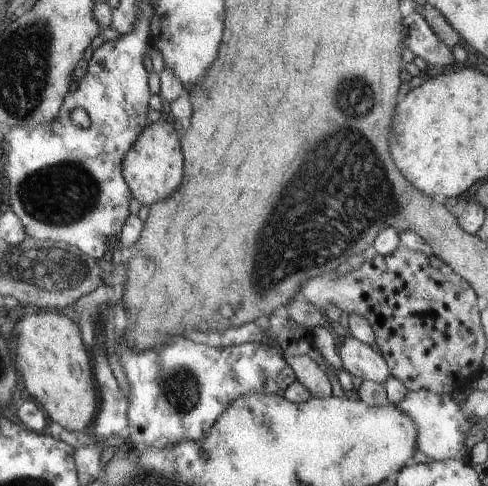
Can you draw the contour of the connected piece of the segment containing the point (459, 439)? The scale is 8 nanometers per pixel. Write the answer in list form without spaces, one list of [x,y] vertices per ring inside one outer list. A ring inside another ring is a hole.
[[[425,389],[406,391],[405,396],[396,405],[417,427],[419,452],[423,452],[431,461],[467,459],[469,450],[464,442],[471,425],[469,417],[466,417],[451,399],[451,394],[437,394]]]

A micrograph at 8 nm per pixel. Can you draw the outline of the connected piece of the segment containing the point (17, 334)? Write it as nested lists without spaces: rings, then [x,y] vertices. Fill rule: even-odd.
[[[38,311],[19,318],[7,335],[13,341],[15,362],[27,392],[53,423],[68,431],[82,431],[95,416],[95,386],[77,326],[61,312]]]

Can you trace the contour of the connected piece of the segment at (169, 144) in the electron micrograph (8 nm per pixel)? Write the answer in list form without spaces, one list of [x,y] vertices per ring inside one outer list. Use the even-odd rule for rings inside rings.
[[[159,119],[147,126],[142,136],[135,140],[135,150],[127,154],[127,162],[122,163],[123,178],[127,178],[127,186],[131,186],[131,194],[139,204],[147,206],[157,198],[163,198],[169,192],[173,192],[181,182],[183,158],[177,134],[173,132],[171,123]]]

